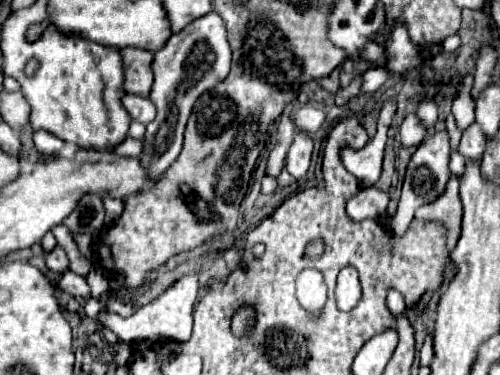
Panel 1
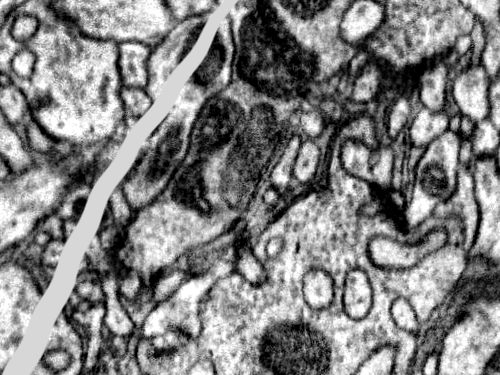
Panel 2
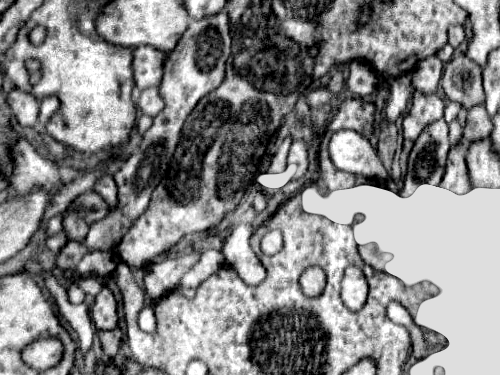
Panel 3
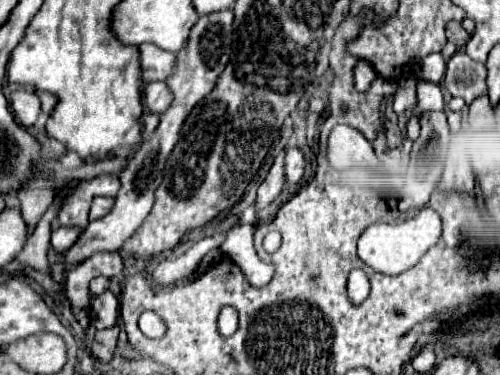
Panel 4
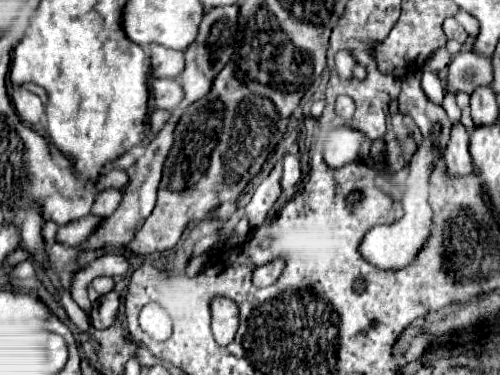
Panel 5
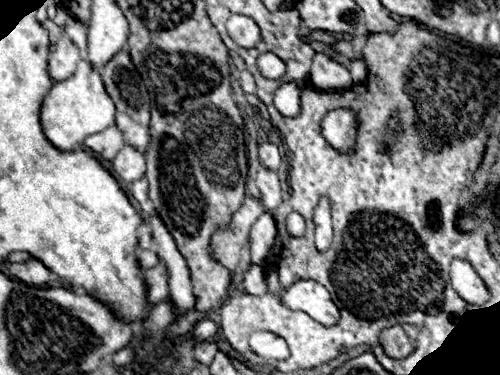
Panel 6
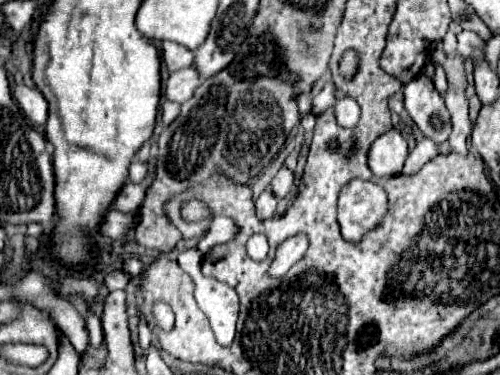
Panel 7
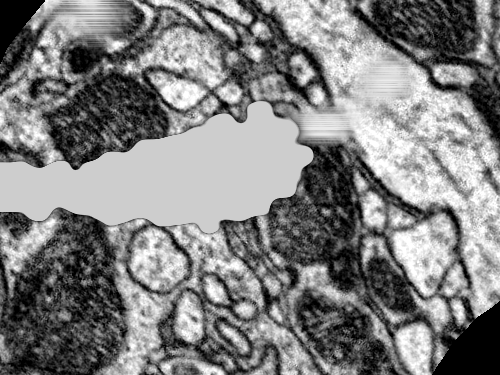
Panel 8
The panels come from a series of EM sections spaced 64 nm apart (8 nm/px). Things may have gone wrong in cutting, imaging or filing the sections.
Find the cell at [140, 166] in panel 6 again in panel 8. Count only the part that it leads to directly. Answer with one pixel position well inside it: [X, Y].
[373, 219]

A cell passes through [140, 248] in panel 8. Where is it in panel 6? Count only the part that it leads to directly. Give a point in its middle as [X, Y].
[340, 126]

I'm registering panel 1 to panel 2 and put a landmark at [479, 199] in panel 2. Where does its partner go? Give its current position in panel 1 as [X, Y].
[467, 192]

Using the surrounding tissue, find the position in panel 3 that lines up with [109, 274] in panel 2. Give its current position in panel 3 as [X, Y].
[100, 269]

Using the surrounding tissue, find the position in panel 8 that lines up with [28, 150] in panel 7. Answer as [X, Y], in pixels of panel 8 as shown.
[420, 40]

